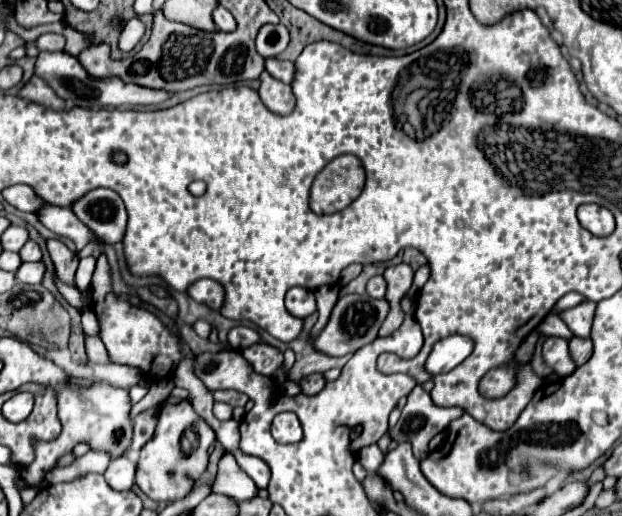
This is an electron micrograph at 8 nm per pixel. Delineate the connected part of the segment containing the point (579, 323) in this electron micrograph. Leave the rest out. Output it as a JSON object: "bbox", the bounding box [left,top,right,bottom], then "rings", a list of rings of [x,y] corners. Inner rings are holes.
{"bbox":[560,301,594,337],"rings":[[[584,301],[582,305],[576,305],[572,309],[560,311],[560,319],[568,325],[568,329],[578,337],[590,337],[592,319],[594,319],[594,301]]]}

